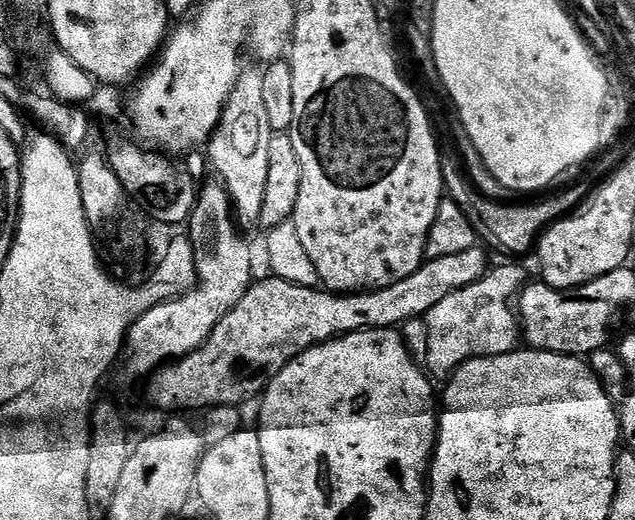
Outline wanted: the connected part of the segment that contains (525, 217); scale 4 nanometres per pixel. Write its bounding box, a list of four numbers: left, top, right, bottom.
[443,154,593,255]

